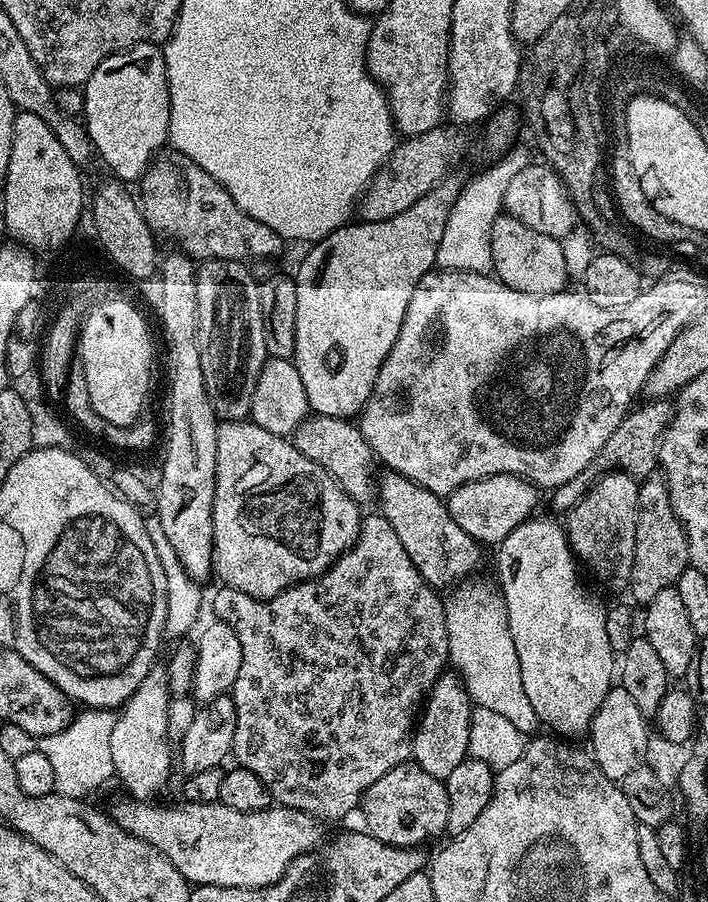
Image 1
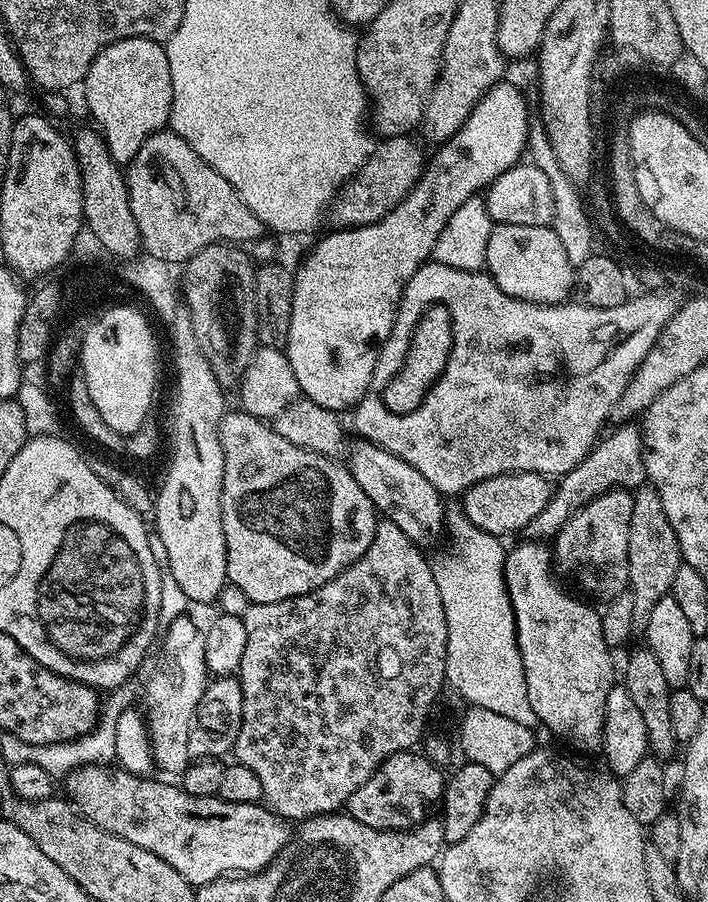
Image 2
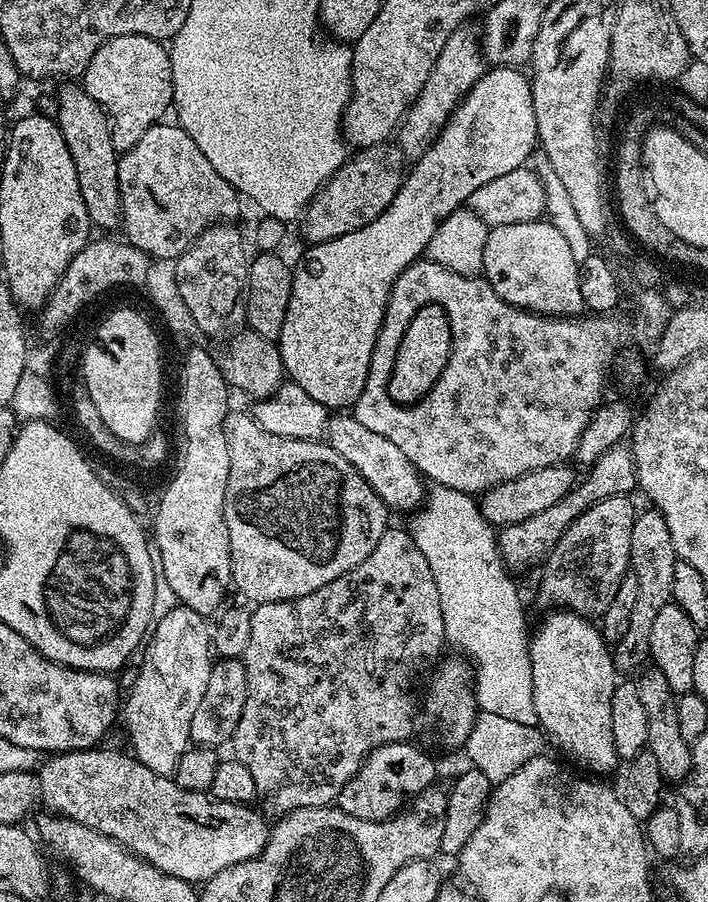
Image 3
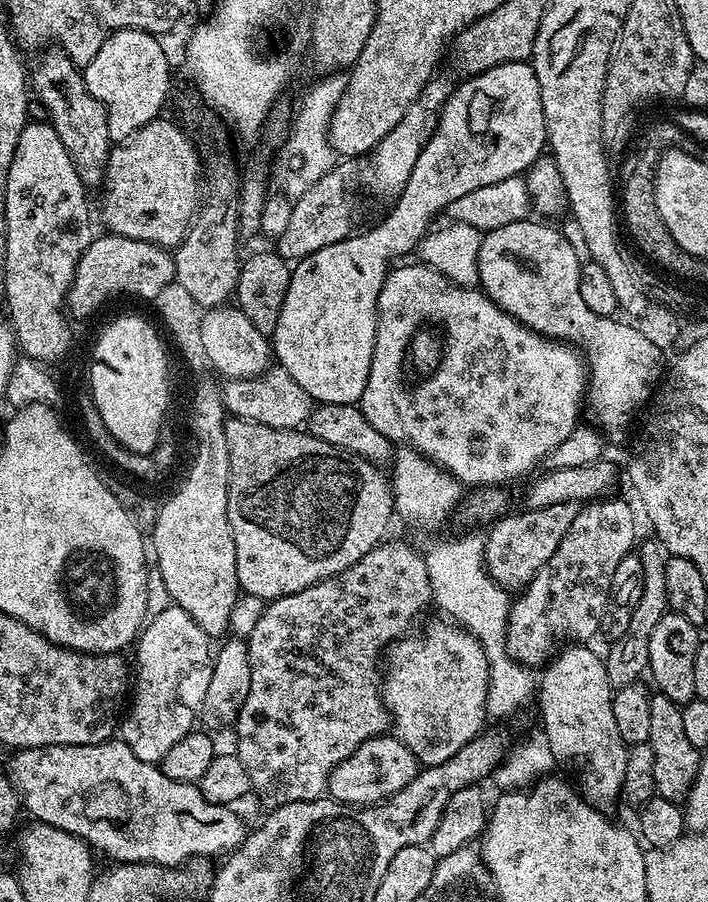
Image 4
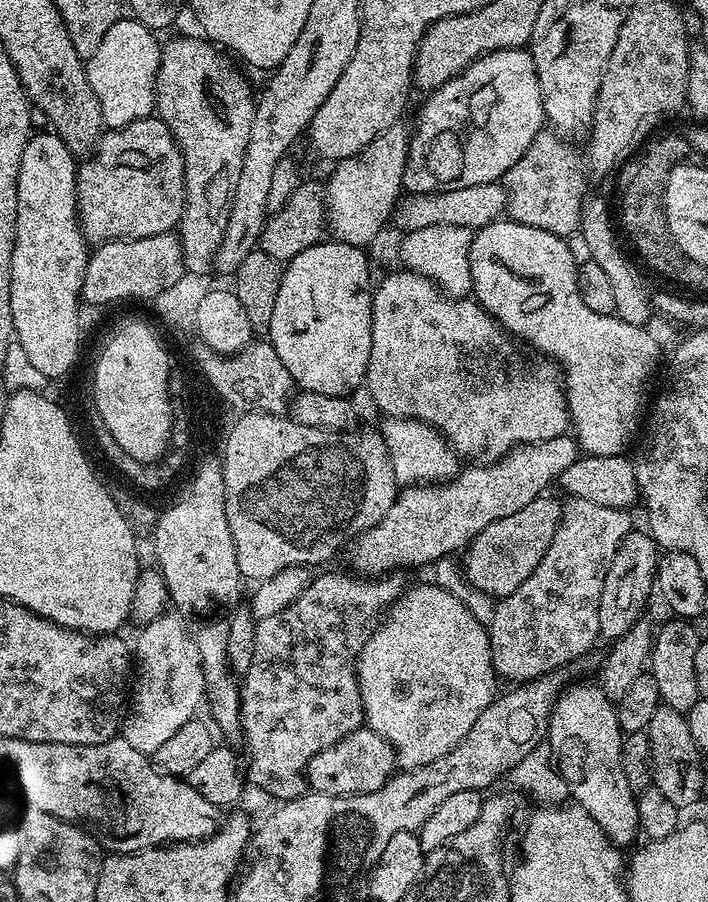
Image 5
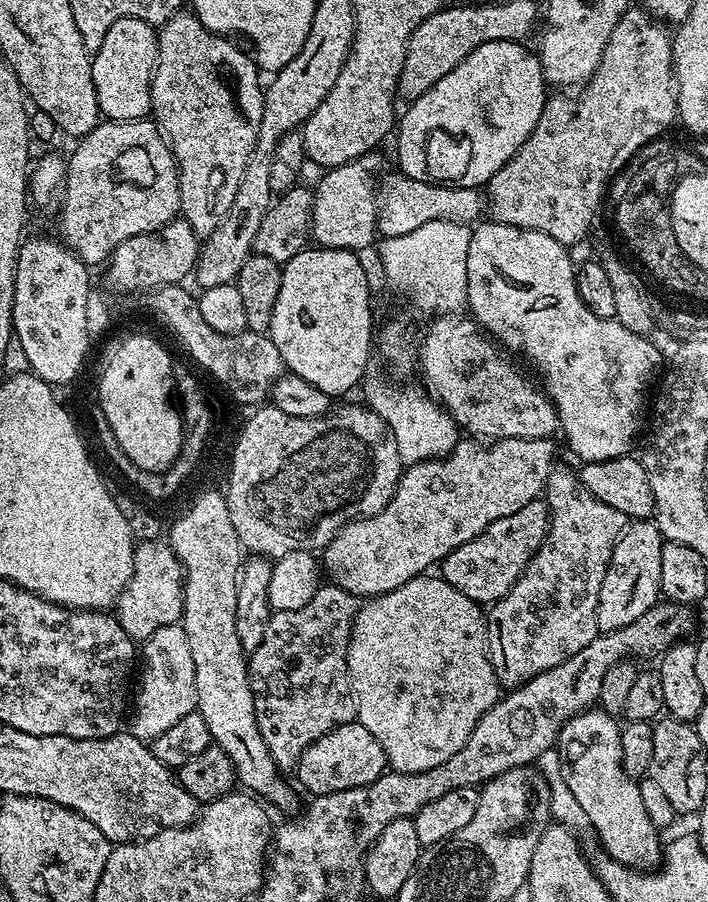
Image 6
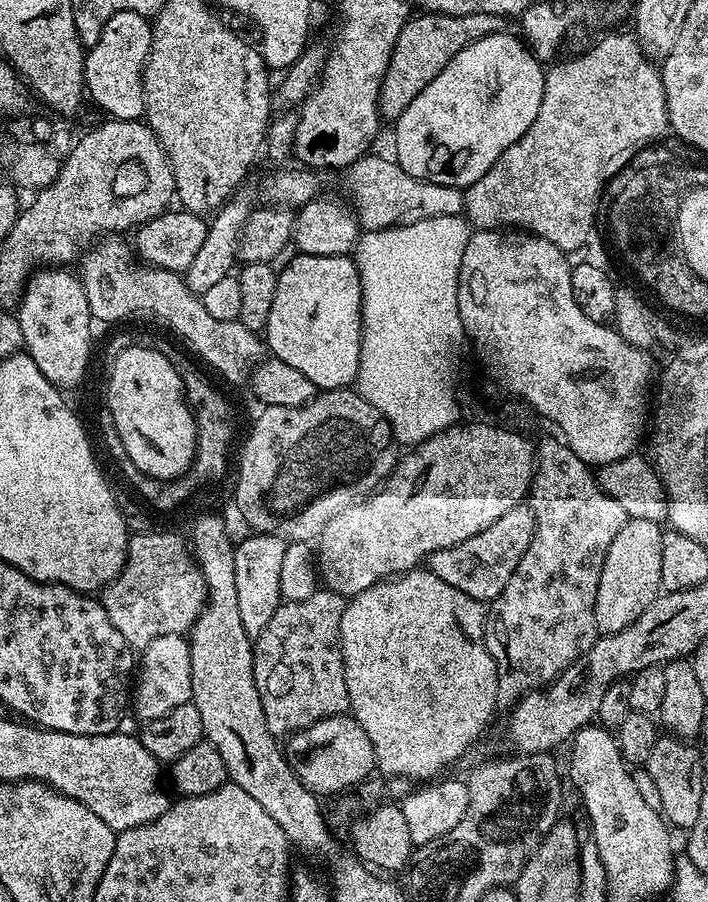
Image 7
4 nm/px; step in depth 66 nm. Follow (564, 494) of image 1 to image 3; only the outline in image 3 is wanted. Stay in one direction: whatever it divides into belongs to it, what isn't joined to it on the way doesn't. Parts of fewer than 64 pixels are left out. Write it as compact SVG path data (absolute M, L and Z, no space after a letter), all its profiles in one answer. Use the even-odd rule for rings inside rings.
M618 443L606 450L604 454L587 469L585 476L577 479L573 488L568 491L562 502L554 502L554 506L542 510L542 514L534 514L522 522L505 524L498 532L498 547L500 558L509 569L528 568L531 564L539 565L552 551L552 547L566 534L571 524L590 506L602 502L611 496L628 496L637 491L636 463L632 461L632 449L623 443Z

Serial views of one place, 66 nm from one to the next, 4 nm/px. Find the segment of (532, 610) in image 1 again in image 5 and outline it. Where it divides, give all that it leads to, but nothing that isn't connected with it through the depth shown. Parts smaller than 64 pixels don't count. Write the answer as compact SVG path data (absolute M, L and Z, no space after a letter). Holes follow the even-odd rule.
M599 683L576 684L565 687L562 695L552 708L552 716L548 720L548 734L546 743L552 747L552 758L557 772L566 782L568 795L575 803L582 806L602 826L609 840L617 846L625 846L638 836L640 819L636 805L637 793L633 792L630 782L626 782L626 774L622 770L622 746L625 733L620 730L620 723L616 717L616 705L602 694Z

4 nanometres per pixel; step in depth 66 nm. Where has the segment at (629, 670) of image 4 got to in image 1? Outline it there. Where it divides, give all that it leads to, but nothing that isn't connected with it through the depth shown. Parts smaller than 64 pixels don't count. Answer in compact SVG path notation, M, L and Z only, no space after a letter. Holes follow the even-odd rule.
M653 474L640 484L638 494L638 534L634 538L630 593L640 606L647 606L654 594L676 585L682 570L689 566L688 536L684 533L684 525L676 517L667 483L659 475Z

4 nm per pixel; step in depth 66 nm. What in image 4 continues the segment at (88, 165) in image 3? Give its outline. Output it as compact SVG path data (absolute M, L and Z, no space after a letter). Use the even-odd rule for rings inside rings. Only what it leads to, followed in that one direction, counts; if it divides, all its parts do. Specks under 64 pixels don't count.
M64 52L39 53L40 61L30 68L30 88L35 99L46 106L47 123L62 138L62 146L66 146L66 154L70 154L70 162L78 170L78 178L84 183L85 189L99 189L104 183L104 168L108 164L108 155L113 150L114 141L110 138L108 112L86 90L84 73Z

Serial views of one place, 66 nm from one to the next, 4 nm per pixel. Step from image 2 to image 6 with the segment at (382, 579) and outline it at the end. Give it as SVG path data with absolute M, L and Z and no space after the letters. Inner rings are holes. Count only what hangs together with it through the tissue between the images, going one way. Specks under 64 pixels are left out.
M321 586L314 598L298 610L273 611L258 650L248 656L248 681L254 696L258 730L266 750L282 770L292 770L296 760L318 738L356 720L356 703L348 686L348 643L358 607L357 597L335 586Z

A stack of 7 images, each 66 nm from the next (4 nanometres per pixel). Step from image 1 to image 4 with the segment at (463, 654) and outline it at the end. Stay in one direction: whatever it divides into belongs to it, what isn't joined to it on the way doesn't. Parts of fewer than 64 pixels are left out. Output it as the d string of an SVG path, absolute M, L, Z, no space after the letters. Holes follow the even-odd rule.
M400 446L395 449L391 461L390 483L394 497L394 512L397 517L409 520L420 528L436 528L461 503L462 485L445 468L439 468L434 461L415 448ZM468 532L465 536L452 536L449 540L440 540L432 544L428 552L423 553L426 562L426 574L430 574L430 586L432 587L432 599L435 607L440 607L445 617L454 624L467 630L471 636L478 638L482 650L488 659L488 693L486 694L486 706L488 716L512 716L528 699L534 696L534 672L531 667L522 665L513 660L506 646L506 626L508 615L512 609L509 589L504 588L498 582L494 582L488 576L488 570L484 566L484 536Z

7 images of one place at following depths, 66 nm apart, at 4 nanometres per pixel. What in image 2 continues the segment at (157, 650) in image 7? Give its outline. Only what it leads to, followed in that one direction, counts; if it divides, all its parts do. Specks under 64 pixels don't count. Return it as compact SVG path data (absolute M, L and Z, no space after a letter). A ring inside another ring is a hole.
M189 615L174 620L163 633L162 654L158 662L158 674L145 681L143 701L151 738L152 758L155 767L174 776L183 775L192 761L189 754L189 731L196 717L198 702L210 673L205 662L205 631Z

